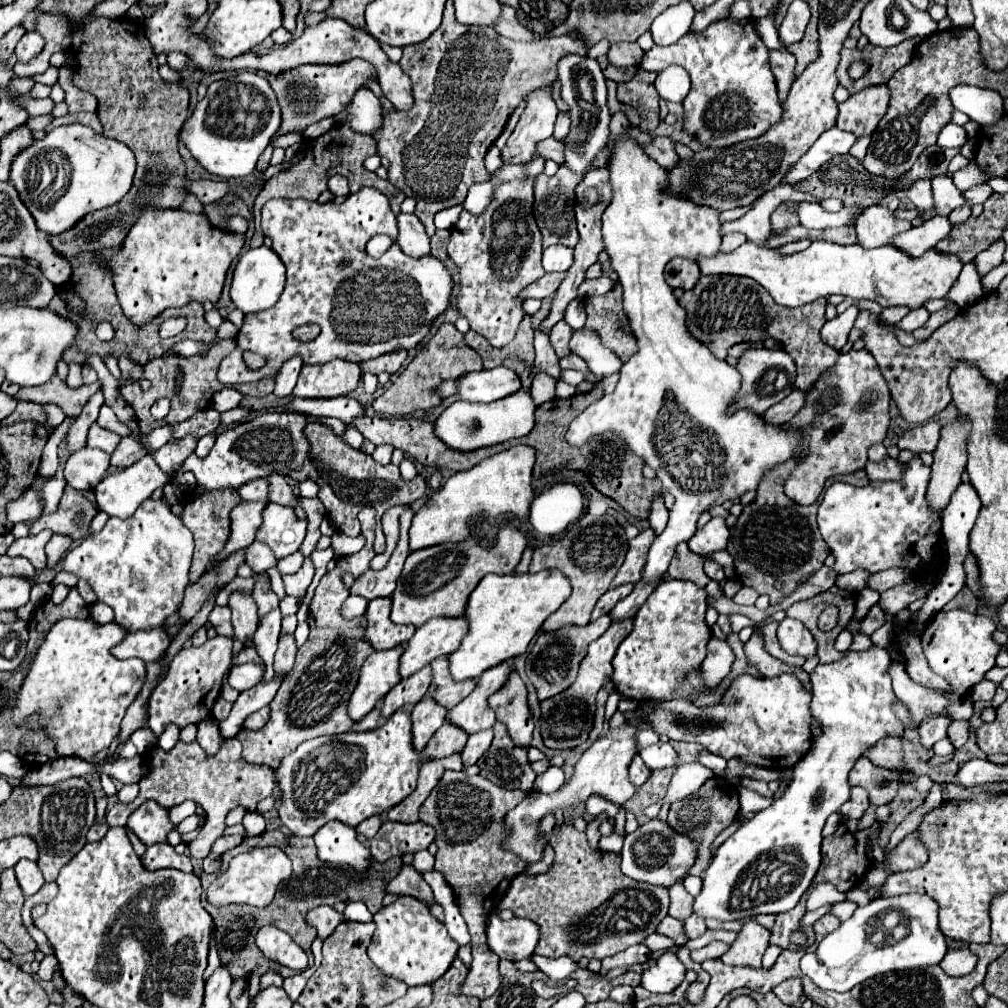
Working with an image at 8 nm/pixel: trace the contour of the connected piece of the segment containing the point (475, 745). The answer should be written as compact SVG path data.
M486 729L484 733L474 733L468 737L468 743L462 751L462 763L464 767L468 765L474 765L490 747L492 743L492 729Z

